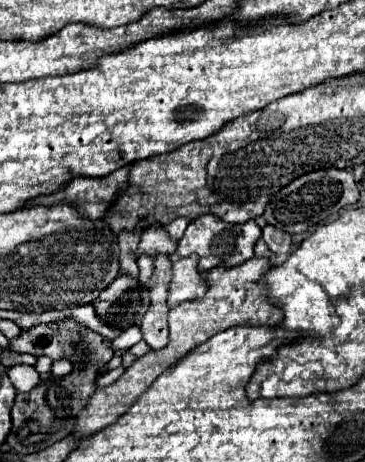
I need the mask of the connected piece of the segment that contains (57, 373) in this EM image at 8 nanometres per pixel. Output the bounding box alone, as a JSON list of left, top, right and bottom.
[51,359,73,377]

